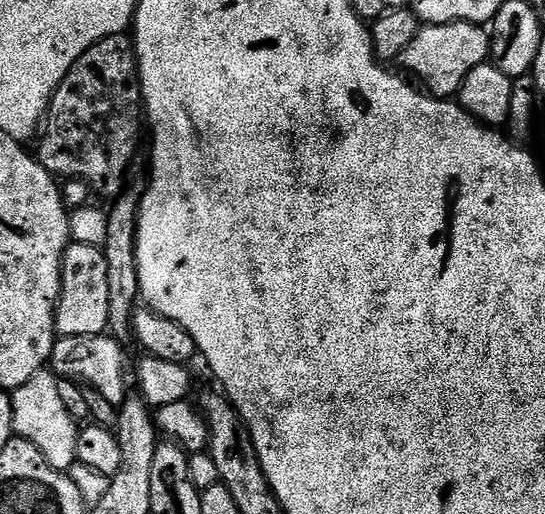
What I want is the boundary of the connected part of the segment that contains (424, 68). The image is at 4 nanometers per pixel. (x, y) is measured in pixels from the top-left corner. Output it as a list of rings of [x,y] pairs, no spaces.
[[[451,22],[433,26],[424,24],[421,25],[418,36],[414,36],[410,48],[402,52],[398,62],[409,70],[407,73],[413,79],[421,78],[428,85],[425,87],[432,97],[448,100],[459,95],[466,76],[470,76],[474,68],[489,61],[491,48],[489,31],[479,22]]]

